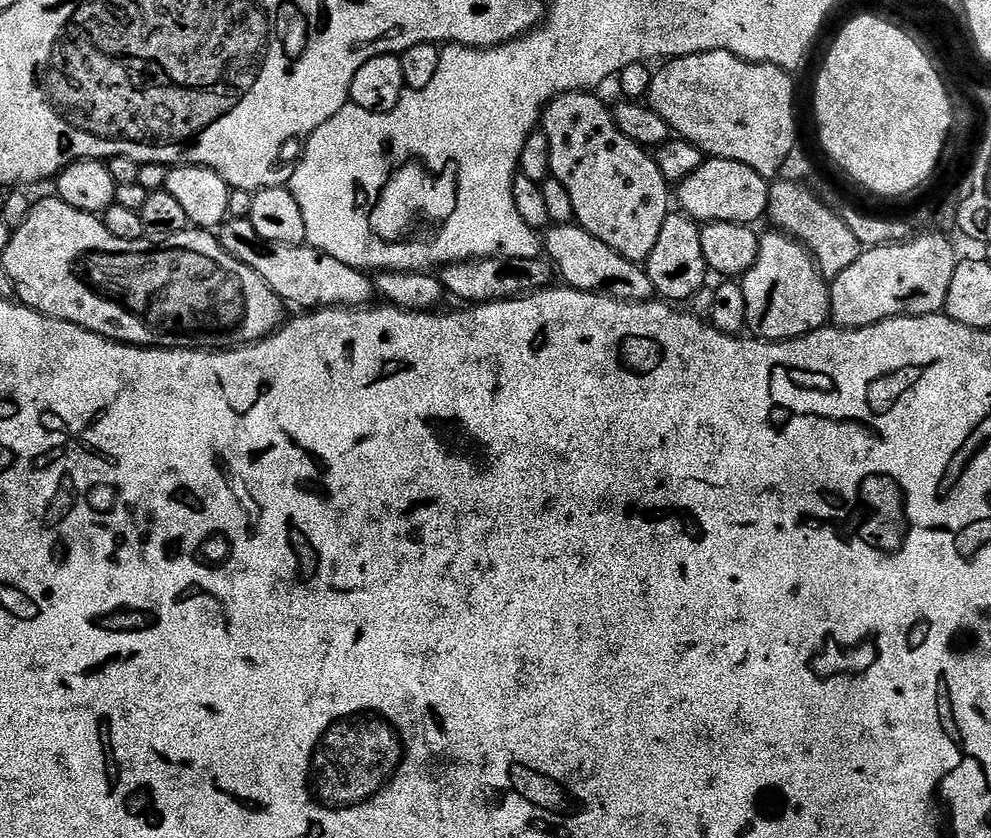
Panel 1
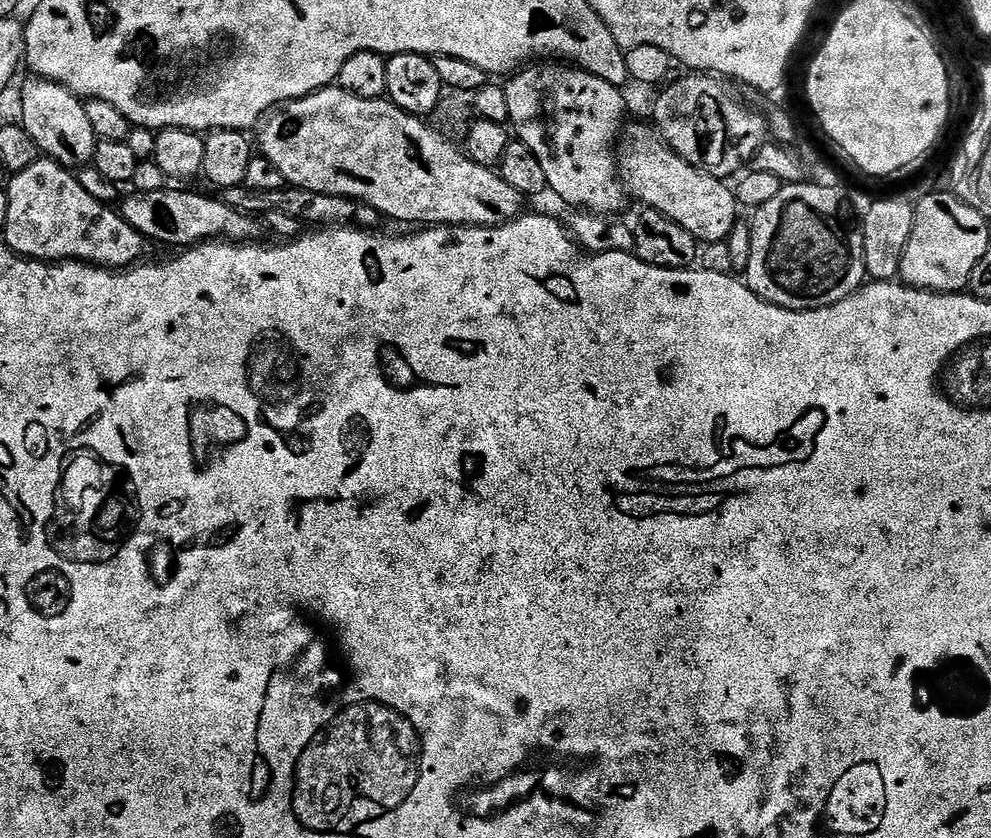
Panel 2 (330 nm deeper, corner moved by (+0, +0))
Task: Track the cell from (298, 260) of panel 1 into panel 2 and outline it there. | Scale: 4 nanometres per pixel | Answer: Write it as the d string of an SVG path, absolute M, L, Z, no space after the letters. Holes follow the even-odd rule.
M165 190L154 194L144 194L133 191L132 196L125 195L122 200L122 215L134 230L138 230L144 236L145 241L152 242L157 240L160 244L173 244L176 250L187 250L197 244L215 241L223 238L228 242L256 242L261 239L262 224L255 215L245 214L234 210L231 206L224 203L223 199L212 196L203 196L200 192L172 192Z

